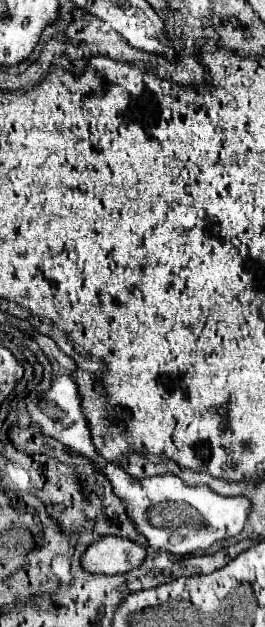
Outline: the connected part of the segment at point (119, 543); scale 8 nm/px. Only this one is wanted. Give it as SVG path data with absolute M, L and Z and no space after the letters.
M99 537L97 543L89 545L83 567L91 573L129 573L131 569L139 567L147 557L147 551L131 539L123 537Z

